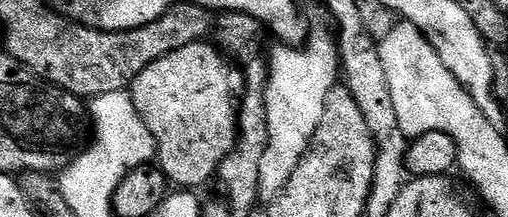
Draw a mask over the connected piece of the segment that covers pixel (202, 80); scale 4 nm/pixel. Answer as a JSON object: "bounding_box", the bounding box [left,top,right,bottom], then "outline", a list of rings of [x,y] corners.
{"bounding_box":[128,41,243,189],"outline":[[[203,41],[184,45],[152,61],[152,65],[145,67],[130,84],[128,88],[130,100],[136,105],[136,113],[140,113],[144,125],[148,125],[148,133],[152,133],[154,138],[157,166],[162,168],[167,180],[175,188],[198,189],[201,183],[206,183],[209,179],[211,182],[217,176],[218,166],[234,147],[236,138],[234,87],[241,88],[243,83],[241,70],[231,66],[227,56],[223,55],[217,46]]]}

